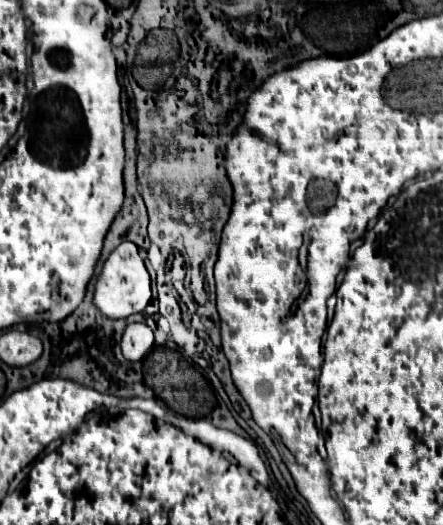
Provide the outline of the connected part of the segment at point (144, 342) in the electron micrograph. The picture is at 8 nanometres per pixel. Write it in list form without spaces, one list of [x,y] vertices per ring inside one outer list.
[[[129,324],[125,334],[123,334],[123,340],[121,340],[121,350],[123,350],[123,356],[131,362],[137,362],[141,360],[153,346],[153,332],[149,326],[145,324]]]

